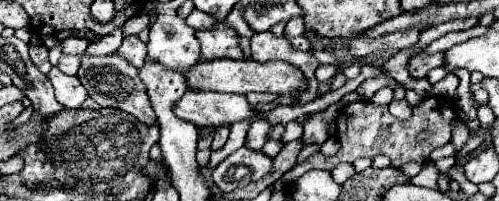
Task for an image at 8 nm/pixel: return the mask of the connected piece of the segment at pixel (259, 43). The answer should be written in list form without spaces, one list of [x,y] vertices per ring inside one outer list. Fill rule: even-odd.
[[[270,31],[264,33],[254,33],[250,39],[250,49],[252,49],[252,59],[254,61],[288,61],[294,63],[296,67],[302,67],[302,71],[308,75],[308,79],[314,79],[314,69],[318,67],[316,59],[310,53],[294,49],[286,37],[276,37]]]

